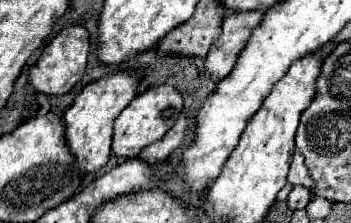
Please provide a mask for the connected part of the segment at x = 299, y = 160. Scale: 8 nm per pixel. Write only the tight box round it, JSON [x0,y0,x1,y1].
[288,151,314,197]

